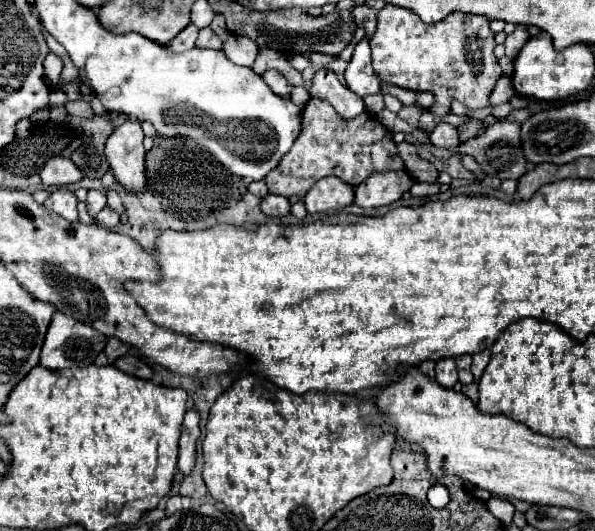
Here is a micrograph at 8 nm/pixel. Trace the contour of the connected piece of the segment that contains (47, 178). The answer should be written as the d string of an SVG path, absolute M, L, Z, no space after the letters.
M65 156L51 158L41 168L39 176L45 186L67 186L67 184L79 182L83 178L81 170L71 162L71 158L65 158Z

